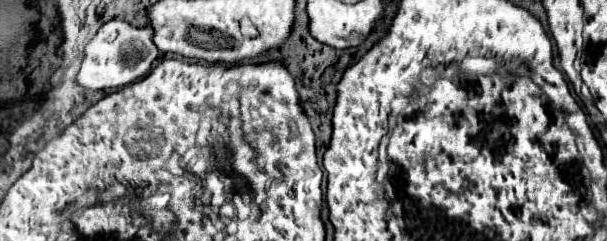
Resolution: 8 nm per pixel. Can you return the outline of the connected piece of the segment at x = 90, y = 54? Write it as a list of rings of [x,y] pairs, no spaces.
[[[120,19],[104,23],[86,47],[86,55],[78,73],[78,83],[86,89],[120,89],[146,77],[152,69],[152,63],[160,57],[160,51],[154,47],[152,37],[154,29],[150,25],[138,29]]]

